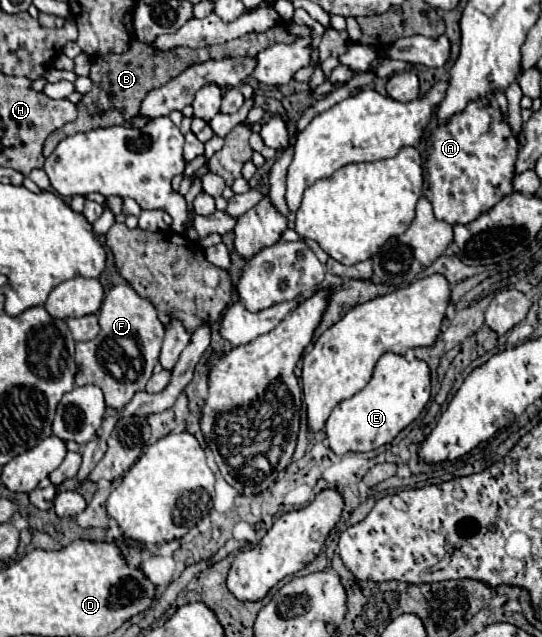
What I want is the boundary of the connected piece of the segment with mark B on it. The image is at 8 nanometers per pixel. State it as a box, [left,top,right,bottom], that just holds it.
[44,39,212,157]

